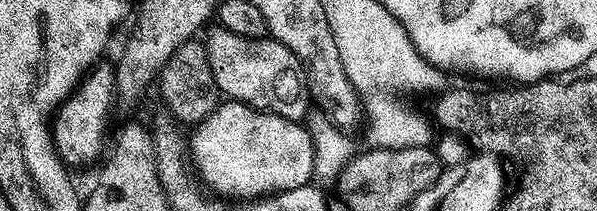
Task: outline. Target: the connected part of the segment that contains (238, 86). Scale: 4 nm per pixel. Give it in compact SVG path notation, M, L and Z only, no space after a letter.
M220 25L210 26L204 35L203 42L211 73L222 96L258 107L260 111L282 115L285 119L304 120L305 110L311 106L311 96L301 62L297 60L295 53L291 53L291 49L287 49L287 45L272 37L239 37L239 33L231 33L231 29Z

